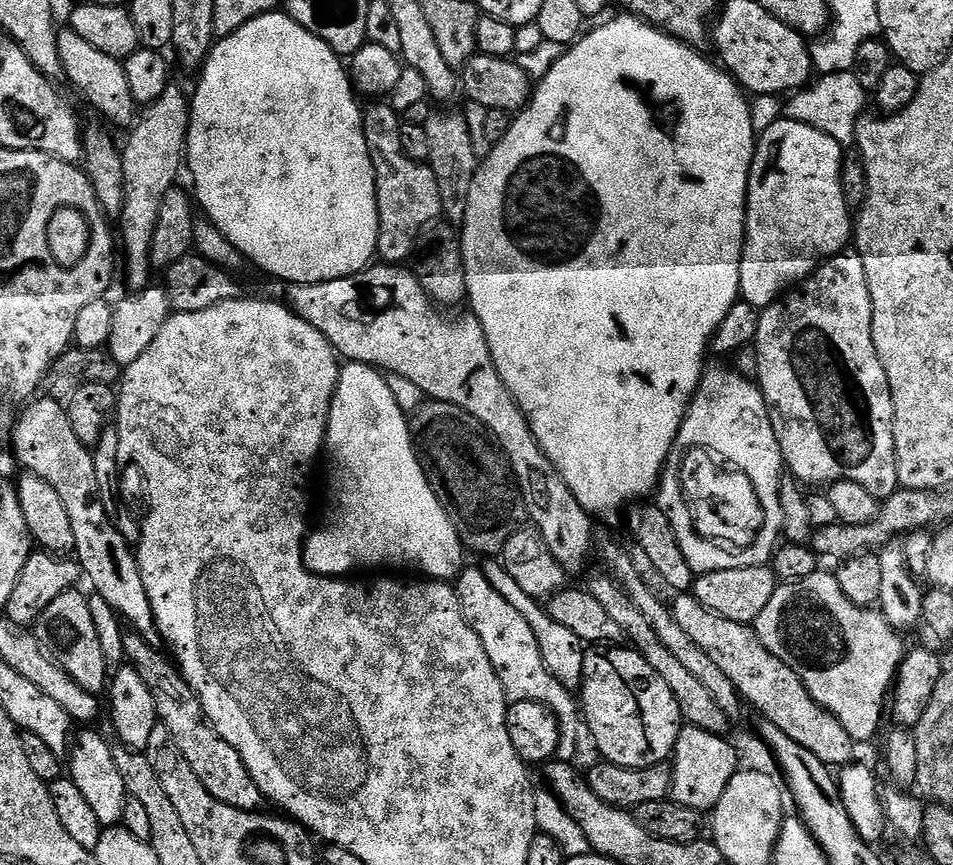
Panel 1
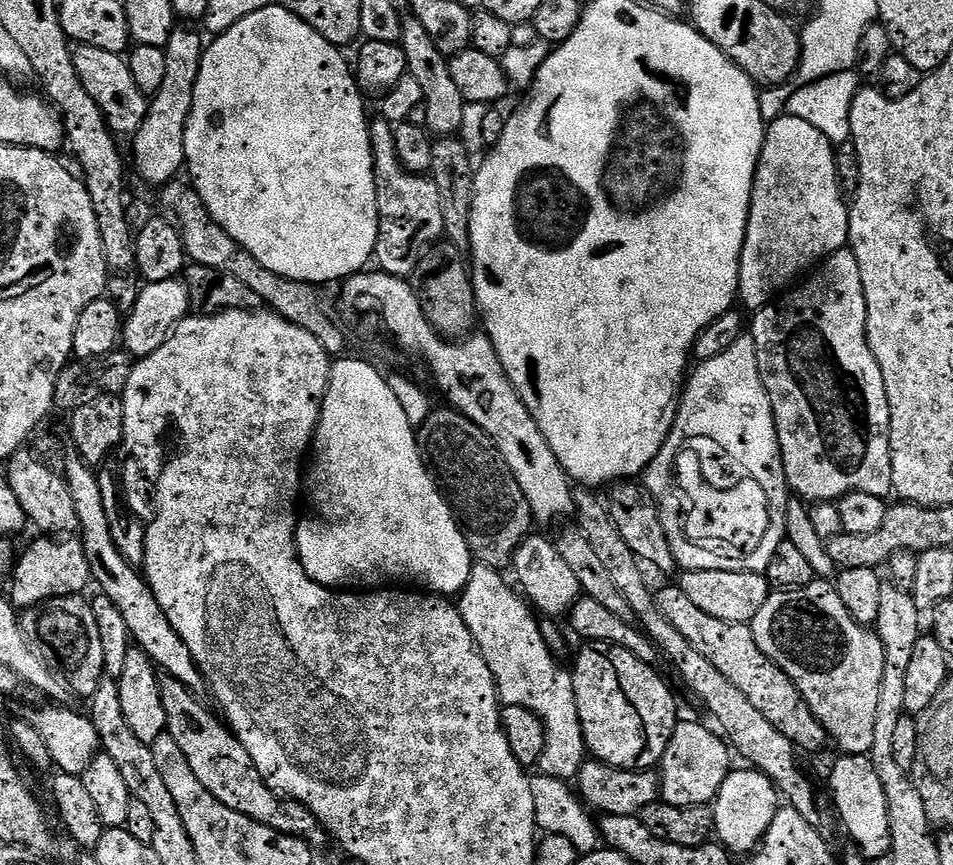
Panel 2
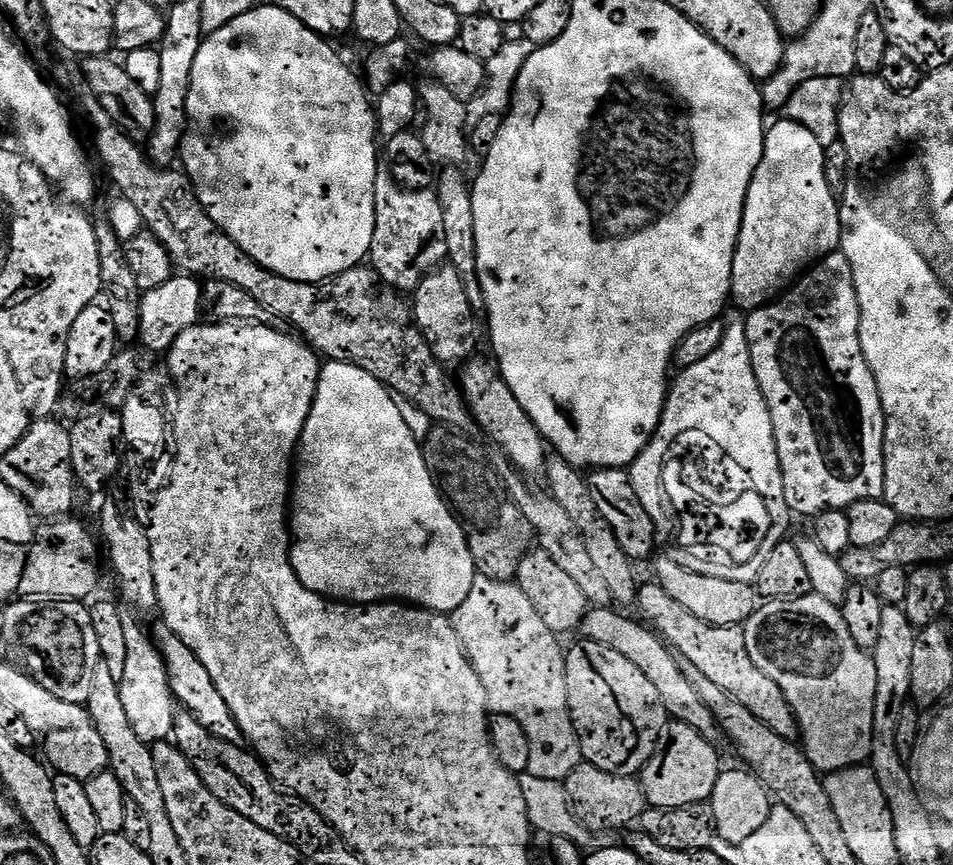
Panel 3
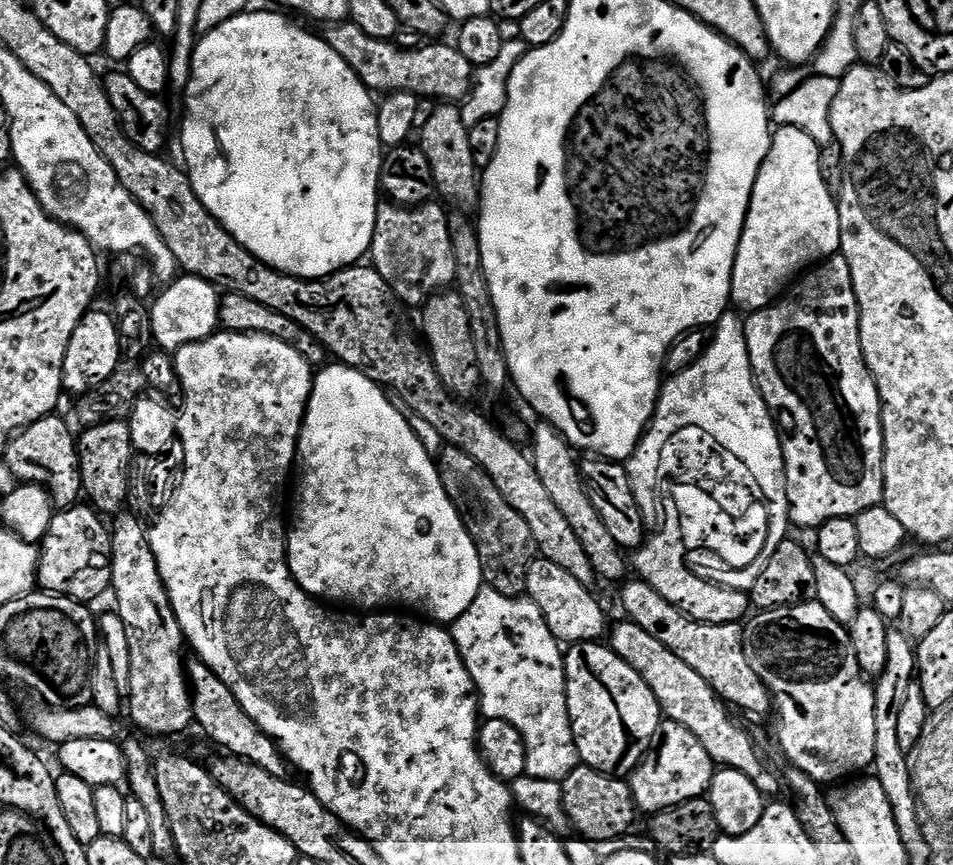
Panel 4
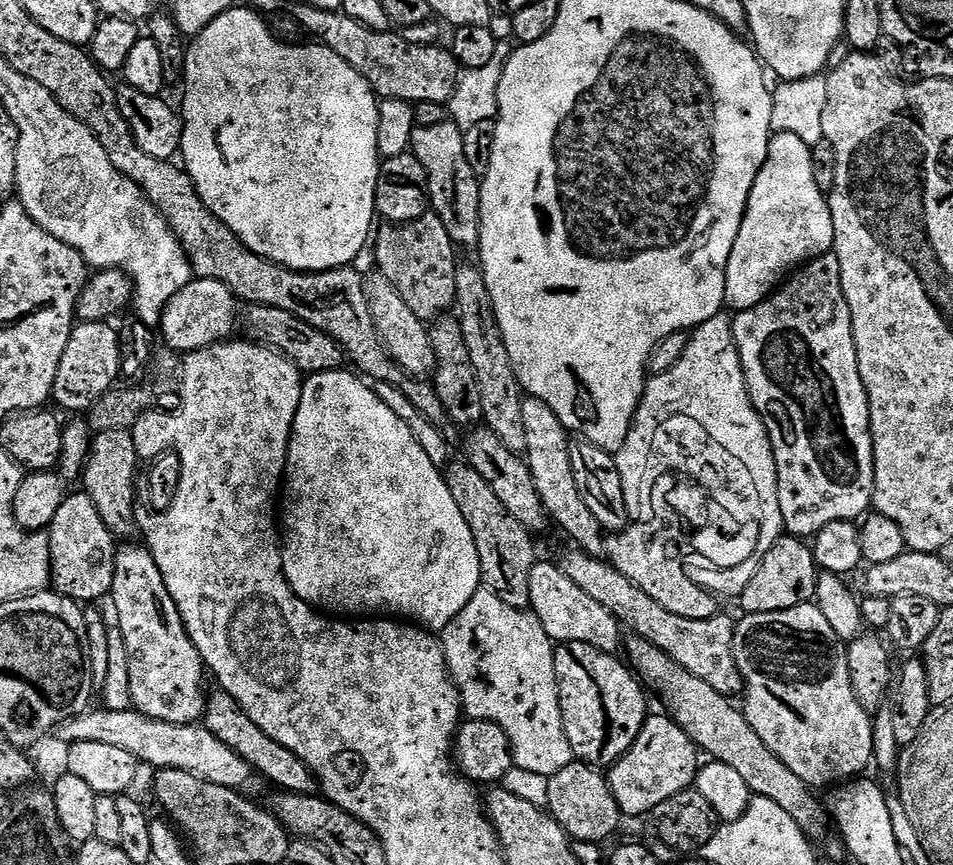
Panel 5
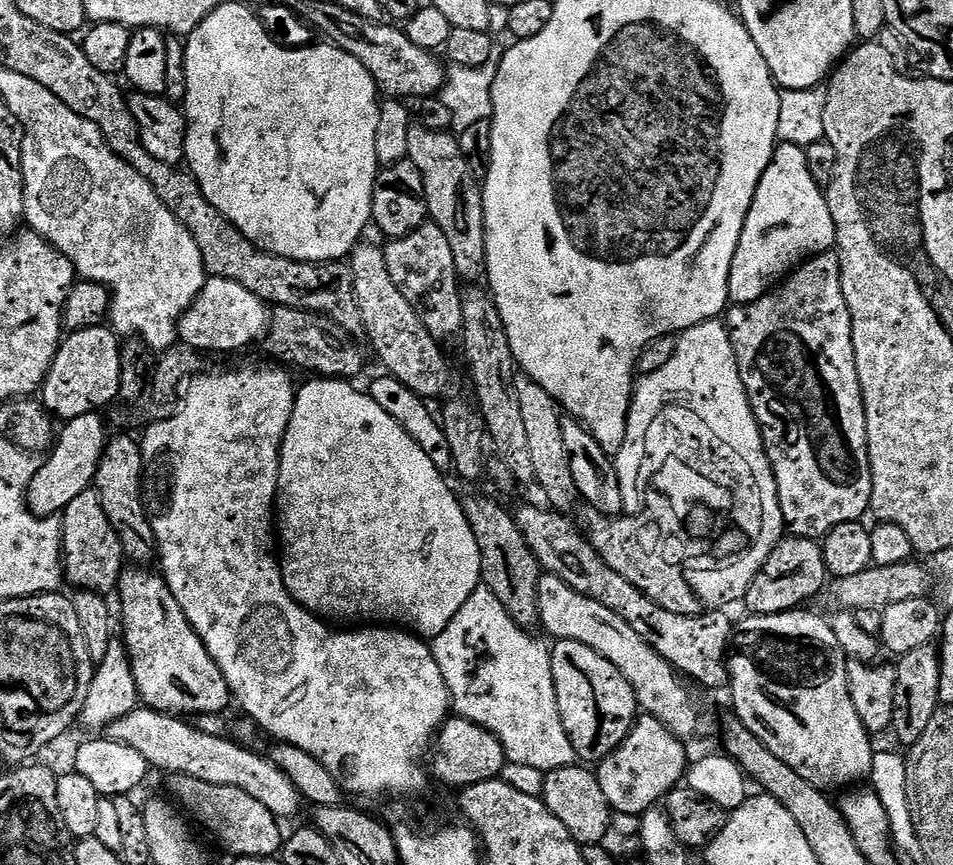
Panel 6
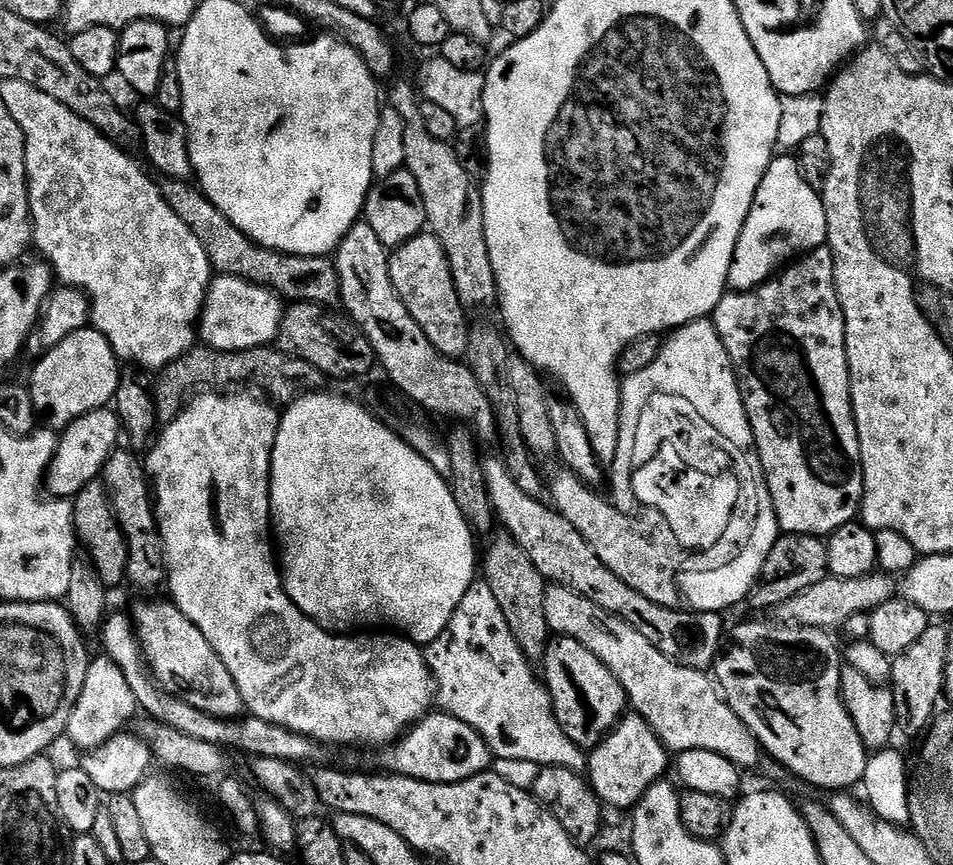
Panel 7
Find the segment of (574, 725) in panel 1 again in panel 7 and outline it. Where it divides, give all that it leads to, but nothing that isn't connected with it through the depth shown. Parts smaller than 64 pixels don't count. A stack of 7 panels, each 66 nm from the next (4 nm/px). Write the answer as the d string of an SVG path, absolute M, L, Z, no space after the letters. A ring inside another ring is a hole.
M477 579L470 590L466 590L466 598L458 602L458 610L454 610L446 630L442 630L442 634L438 634L438 638L427 645L426 659L436 682L435 703L454 718L466 722L466 726L474 726L474 730L478 730L478 734L482 734L490 746L496 760L518 758L541 766L572 768L578 773L585 771L585 753L574 742L570 742L570 738L566 738L562 726L556 720L547 687L538 679L537 673L536 676L532 673L533 665L524 656L518 642L514 642L514 634L510 634L510 626L506 626L502 609L498 607L485 580Z

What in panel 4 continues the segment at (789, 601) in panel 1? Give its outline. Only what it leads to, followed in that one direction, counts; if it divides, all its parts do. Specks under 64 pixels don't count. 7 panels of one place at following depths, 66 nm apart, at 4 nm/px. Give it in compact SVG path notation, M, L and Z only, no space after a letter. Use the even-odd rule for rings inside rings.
M815 602L792 604L788 608L766 608L755 615L744 628L744 649L746 658L750 658L750 666L754 666L754 674L758 674L772 697L774 716L776 712L776 740L789 760L788 764L804 771L821 786L835 785L851 777L851 772L860 774L864 772L863 768L871 769L876 690L860 671L848 642L847 627L839 624L826 606Z

